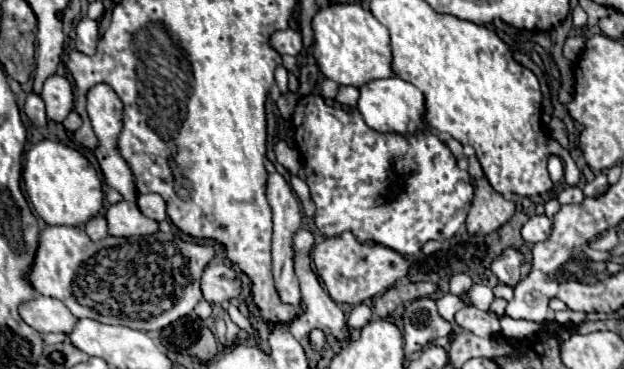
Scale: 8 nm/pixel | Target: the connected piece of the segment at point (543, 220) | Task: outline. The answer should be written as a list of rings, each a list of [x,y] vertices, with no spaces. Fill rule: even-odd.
[[[531,216],[521,228],[523,240],[531,244],[543,242],[543,238],[547,238],[549,232],[551,232],[551,220],[547,216]]]

